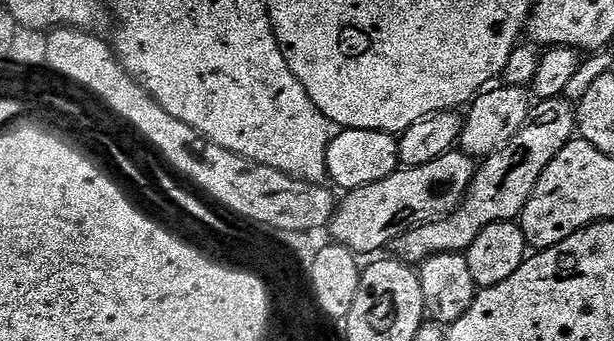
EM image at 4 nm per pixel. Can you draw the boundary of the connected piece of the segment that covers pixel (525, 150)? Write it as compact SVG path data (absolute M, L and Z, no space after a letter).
M560 101L555 107L556 116L553 119L544 119L541 123L529 122L505 147L495 151L477 166L468 196L457 211L450 213L445 219L427 223L401 235L394 244L395 250L400 250L397 251L399 258L409 265L419 265L438 253L464 253L474 237L478 237L478 233L486 229L486 225L519 220L524 206L528 204L538 185L538 177L542 177L546 165L550 165L550 161L554 161L554 157L562 153L562 149L578 131L573 104Z

